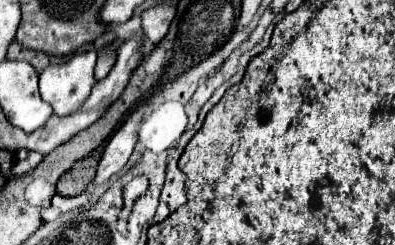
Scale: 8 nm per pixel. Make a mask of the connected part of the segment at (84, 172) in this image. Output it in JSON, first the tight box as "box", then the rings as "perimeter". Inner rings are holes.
{"box":[56,144,104,196],"perimeter":[[[104,144],[100,148],[96,148],[96,152],[92,152],[88,158],[78,160],[64,176],[60,176],[56,192],[60,196],[78,196],[84,192],[84,188],[94,180],[96,176],[96,166],[100,162],[100,156],[104,152]]]}

